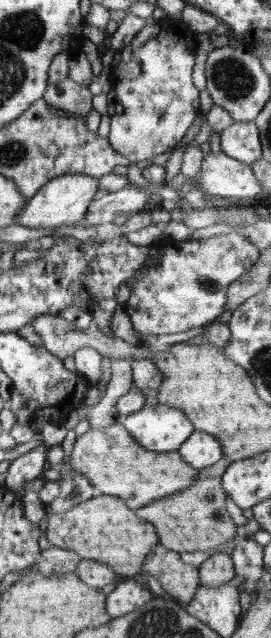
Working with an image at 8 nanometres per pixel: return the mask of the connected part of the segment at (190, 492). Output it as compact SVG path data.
M225 456L217 464L201 468L195 484L189 488L153 500L151 504L135 510L139 518L153 523L160 543L171 550L181 552L199 552L199 550L219 550L219 546L227 542L237 542L237 525L225 507L226 494L221 487L221 478L229 466Z

